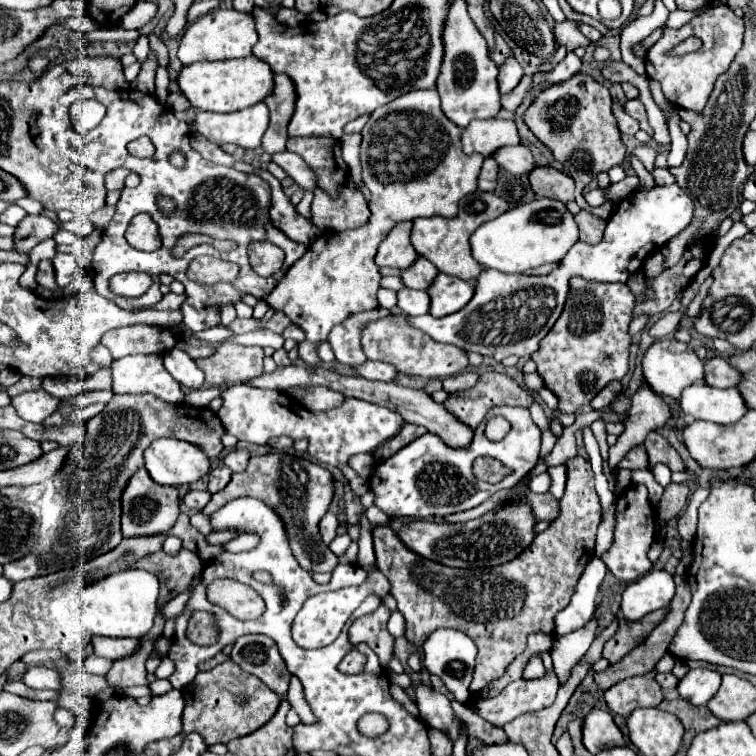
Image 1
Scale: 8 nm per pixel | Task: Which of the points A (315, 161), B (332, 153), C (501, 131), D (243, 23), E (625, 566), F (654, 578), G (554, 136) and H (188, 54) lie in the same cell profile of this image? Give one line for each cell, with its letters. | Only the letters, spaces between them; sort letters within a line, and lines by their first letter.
A B
C
D H
E
F
G

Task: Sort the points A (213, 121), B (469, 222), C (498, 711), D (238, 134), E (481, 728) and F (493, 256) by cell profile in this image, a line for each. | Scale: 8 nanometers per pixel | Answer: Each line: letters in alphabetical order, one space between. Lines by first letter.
A D
B
C
E
F

